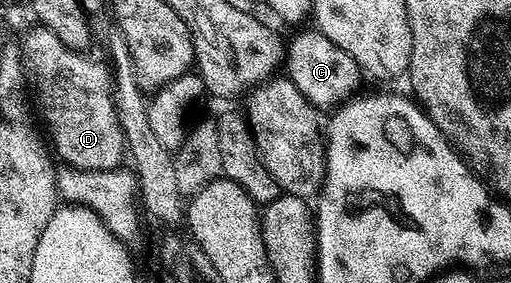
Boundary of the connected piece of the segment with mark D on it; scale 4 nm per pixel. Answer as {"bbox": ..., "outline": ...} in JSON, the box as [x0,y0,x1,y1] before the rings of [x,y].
{"bbox":[19,24,127,170],"outline":[[[33,24],[19,41],[27,86],[35,99],[40,121],[43,126],[45,121],[49,129],[48,137],[56,157],[61,157],[64,165],[80,170],[115,170],[122,165],[121,157],[124,159],[127,153],[115,101],[114,79],[105,62],[106,67],[89,56],[72,50],[55,32],[40,24]]]}

